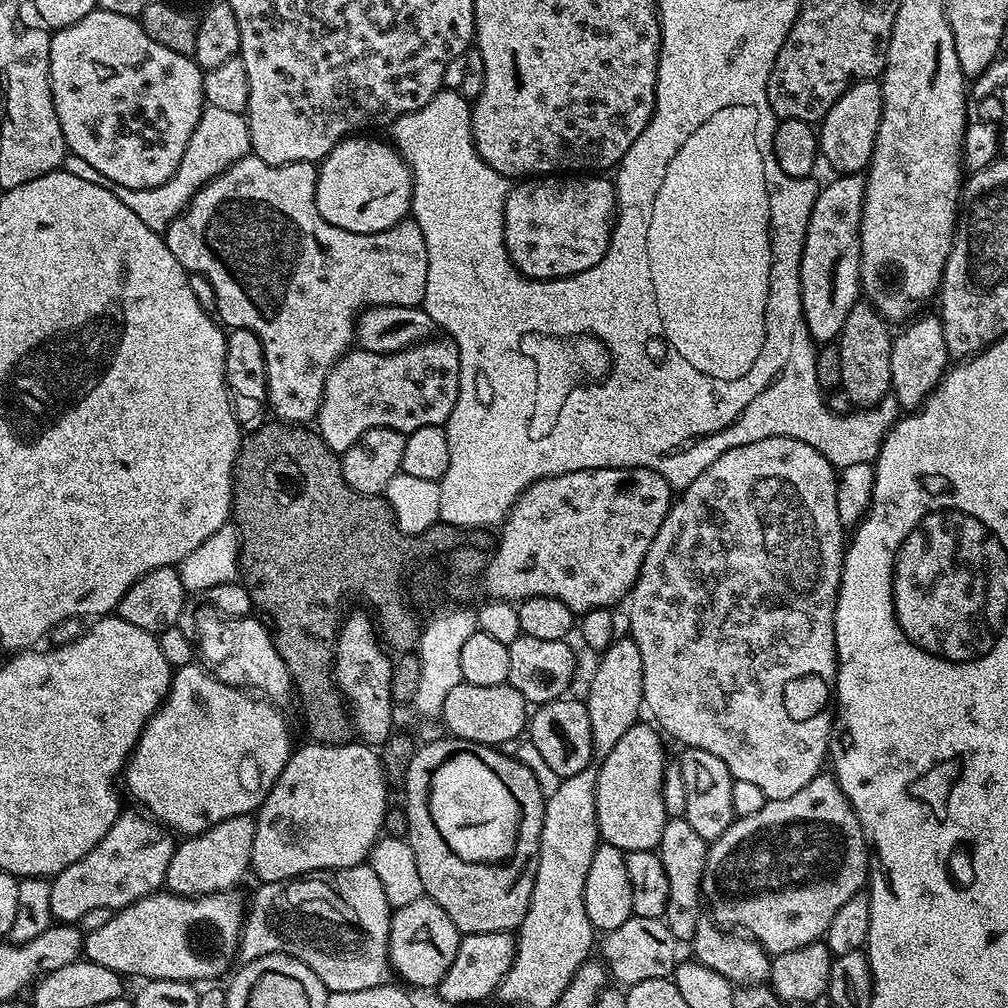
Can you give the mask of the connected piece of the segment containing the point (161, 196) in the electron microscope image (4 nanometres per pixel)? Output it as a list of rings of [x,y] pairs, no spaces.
[[[205,107],[198,126],[194,126],[194,134],[190,134],[190,142],[186,142],[186,154],[182,154],[178,170],[174,170],[174,174],[170,174],[170,178],[166,178],[162,186],[130,190],[126,186],[113,184],[112,193],[114,198],[118,198],[118,202],[123,202],[132,213],[138,214],[138,218],[142,218],[142,222],[150,226],[150,230],[163,234],[168,231],[170,222],[174,222],[174,218],[188,207],[199,188],[222,174],[234,162],[249,155],[251,150],[248,121],[241,113]]]

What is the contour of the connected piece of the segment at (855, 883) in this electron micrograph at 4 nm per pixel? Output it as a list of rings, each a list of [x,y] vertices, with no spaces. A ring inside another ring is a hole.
[[[821,774],[813,783],[802,786],[802,790],[798,790],[798,794],[790,794],[790,798],[781,800],[769,800],[762,806],[762,810],[758,810],[758,814],[741,816],[733,820],[729,828],[718,839],[711,841],[700,890],[707,907],[708,904],[712,907],[711,919],[719,927],[725,930],[739,930],[762,945],[765,952],[775,954],[786,950],[798,950],[807,944],[817,943],[825,935],[827,927],[834,919],[834,914],[837,914],[838,910],[855,895],[863,893],[869,880],[870,849],[867,840],[864,839],[862,826],[858,822],[858,814],[852,808],[852,803],[848,801],[846,794],[841,790],[836,777],[831,774]]]

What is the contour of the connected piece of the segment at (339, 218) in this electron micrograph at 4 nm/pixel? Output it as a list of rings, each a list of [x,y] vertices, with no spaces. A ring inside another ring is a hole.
[[[353,134],[338,141],[334,150],[319,161],[316,174],[316,205],[318,214],[334,226],[351,232],[370,234],[381,232],[409,215],[414,204],[412,170],[405,157],[396,151],[387,139],[375,140],[372,134]]]

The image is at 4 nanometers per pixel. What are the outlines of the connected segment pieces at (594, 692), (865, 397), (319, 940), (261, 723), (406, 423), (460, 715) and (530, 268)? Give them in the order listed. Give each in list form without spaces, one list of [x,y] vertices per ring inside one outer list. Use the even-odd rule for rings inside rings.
[[[630,638],[613,639],[605,652],[599,653],[596,669],[592,672],[592,681],[588,684],[586,703],[590,714],[590,734],[592,735],[592,754],[597,761],[606,758],[610,750],[641,719],[644,708],[642,690],[642,654]]]
[[[858,302],[847,315],[836,343],[840,352],[841,391],[858,408],[871,408],[881,403],[891,391],[890,350],[892,334],[884,317],[872,305]]]
[[[366,862],[335,873],[336,888],[328,880],[293,878],[279,884],[260,884],[246,908],[244,930],[240,933],[238,956],[241,961],[257,960],[266,954],[284,952],[298,958],[324,983],[329,993],[350,990],[370,990],[379,984],[389,983],[388,943],[390,922],[394,911],[392,903],[382,890],[382,881]]]
[[[193,662],[175,669],[172,674],[172,684],[168,687],[168,695],[161,702],[160,709],[146,722],[146,726],[136,743],[136,748],[132,751],[132,756],[129,757],[127,764],[124,765],[122,773],[123,787],[126,789],[126,792],[126,787],[128,787],[129,794],[141,804],[137,805],[141,809],[146,810],[149,817],[155,818],[173,833],[179,834],[181,832],[179,835],[184,838],[197,836],[200,832],[205,832],[210,826],[214,826],[226,818],[247,816],[255,813],[259,809],[261,802],[270,794],[270,790],[274,786],[278,774],[282,774],[286,762],[294,751],[292,732],[288,729],[288,720],[272,704],[275,703],[263,695],[253,694],[251,691],[235,688],[226,682],[220,681],[210,671],[201,667],[199,663]]]
[[[429,338],[423,340],[423,342],[415,344],[414,347],[408,348],[405,352],[391,352],[390,354],[382,354],[381,356],[376,352],[368,352],[359,346],[345,352],[344,357],[329,370],[328,375],[324,378],[324,399],[320,401],[320,408],[316,412],[316,419],[314,421],[315,431],[319,432],[321,438],[326,442],[326,446],[330,446],[332,452],[343,454],[346,450],[350,450],[350,446],[354,446],[354,442],[358,442],[358,438],[362,438],[362,434],[366,434],[366,430],[389,428],[390,430],[398,430],[407,434],[418,430],[422,426],[439,428],[447,425],[450,414],[456,410],[458,390],[462,386],[462,358],[458,354],[458,346],[455,340],[451,338],[443,338],[444,340],[436,339]]]
[[[462,682],[454,686],[454,690],[450,690],[449,696],[444,699],[442,724],[457,740],[500,746],[510,738],[522,736],[529,719],[528,701],[509,683],[498,686],[474,686]]]
[[[541,174],[511,189],[504,204],[504,245],[522,276],[537,282],[560,280],[602,262],[616,222],[616,185],[604,174]]]

